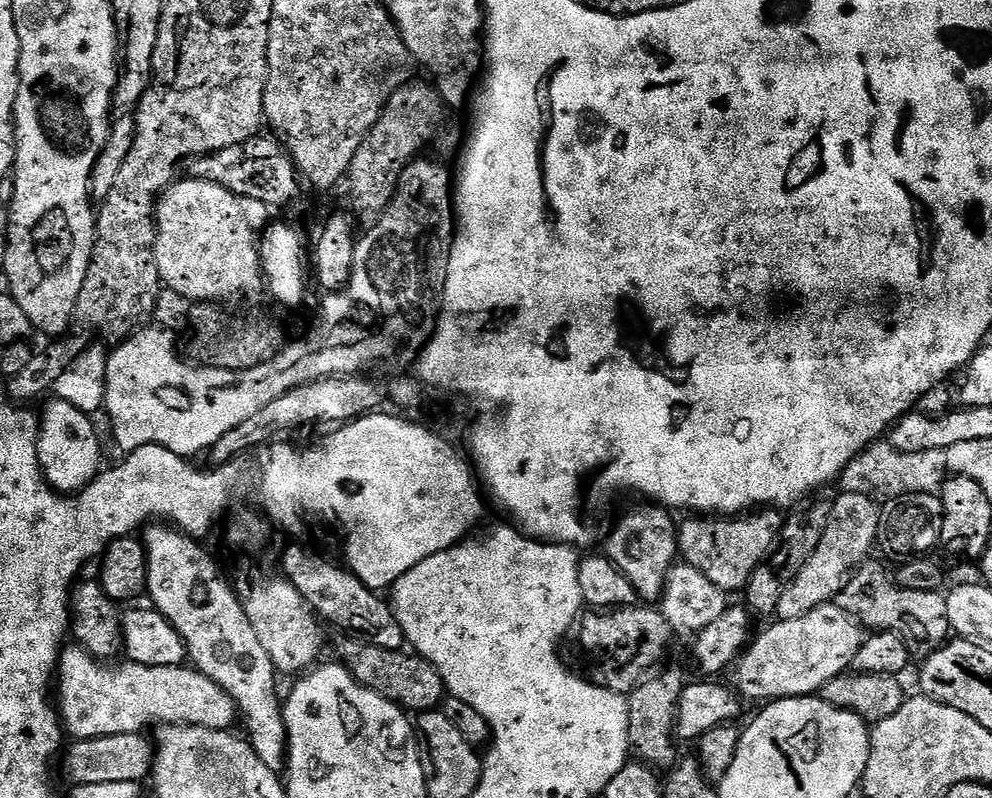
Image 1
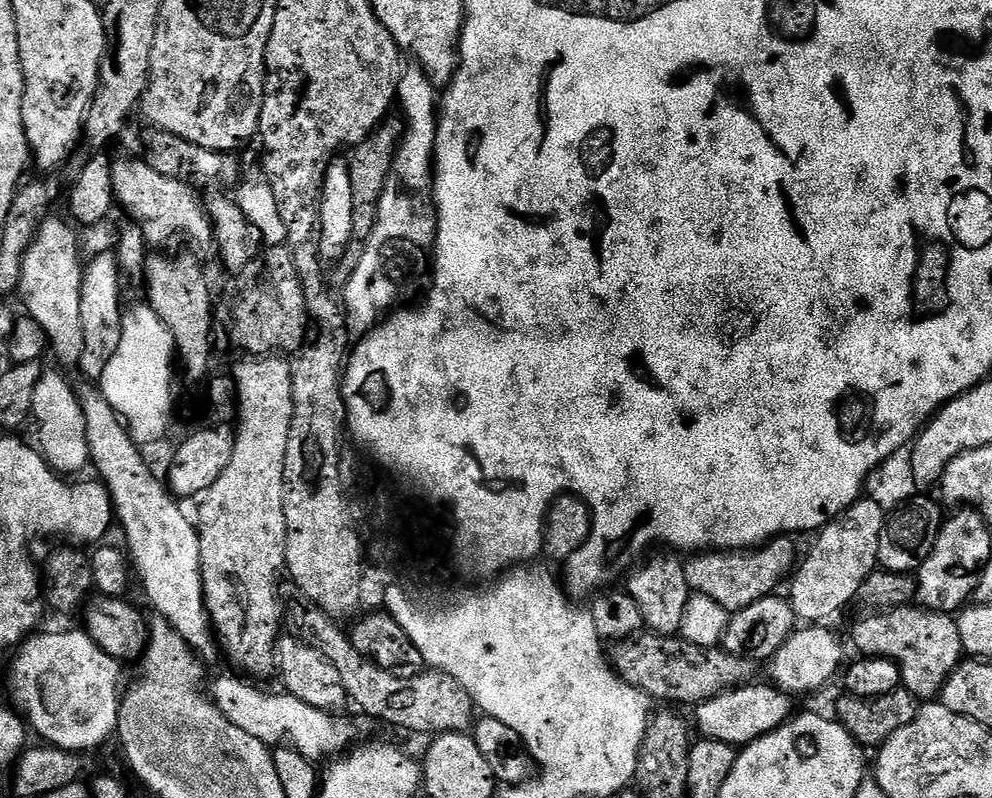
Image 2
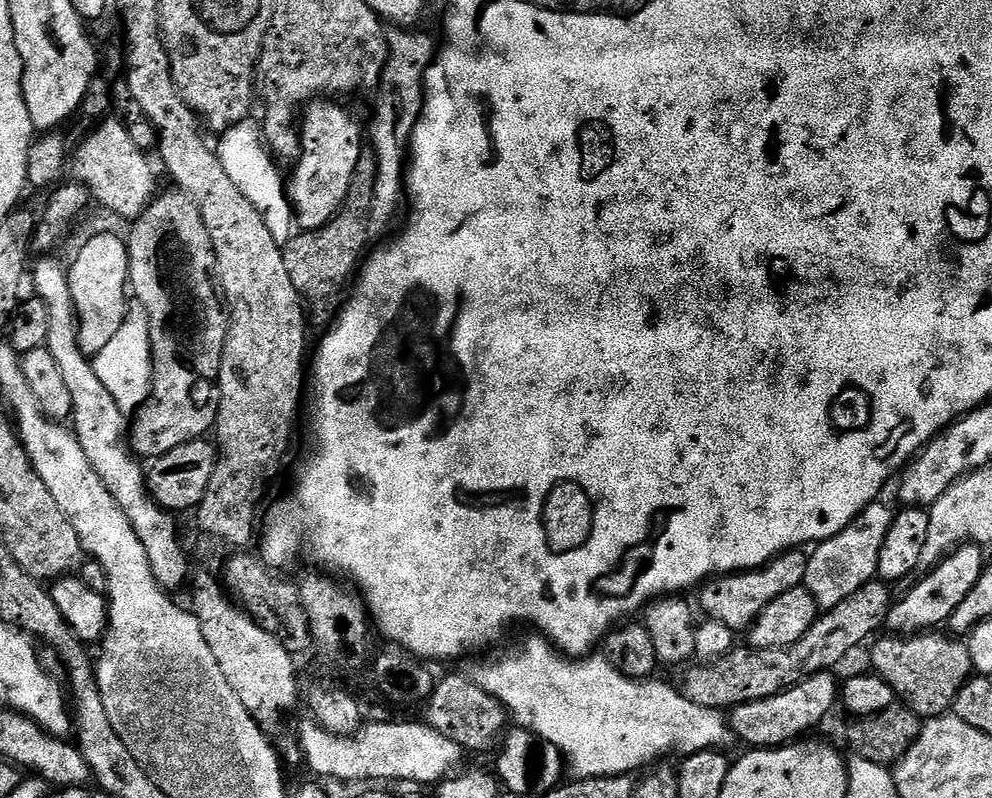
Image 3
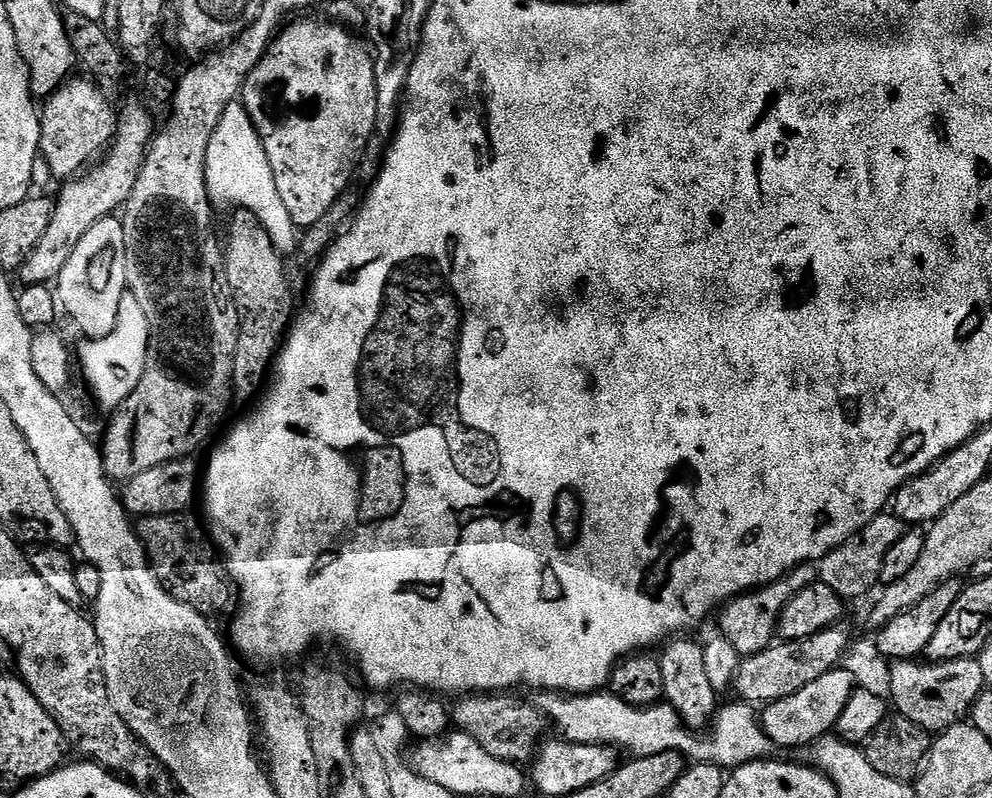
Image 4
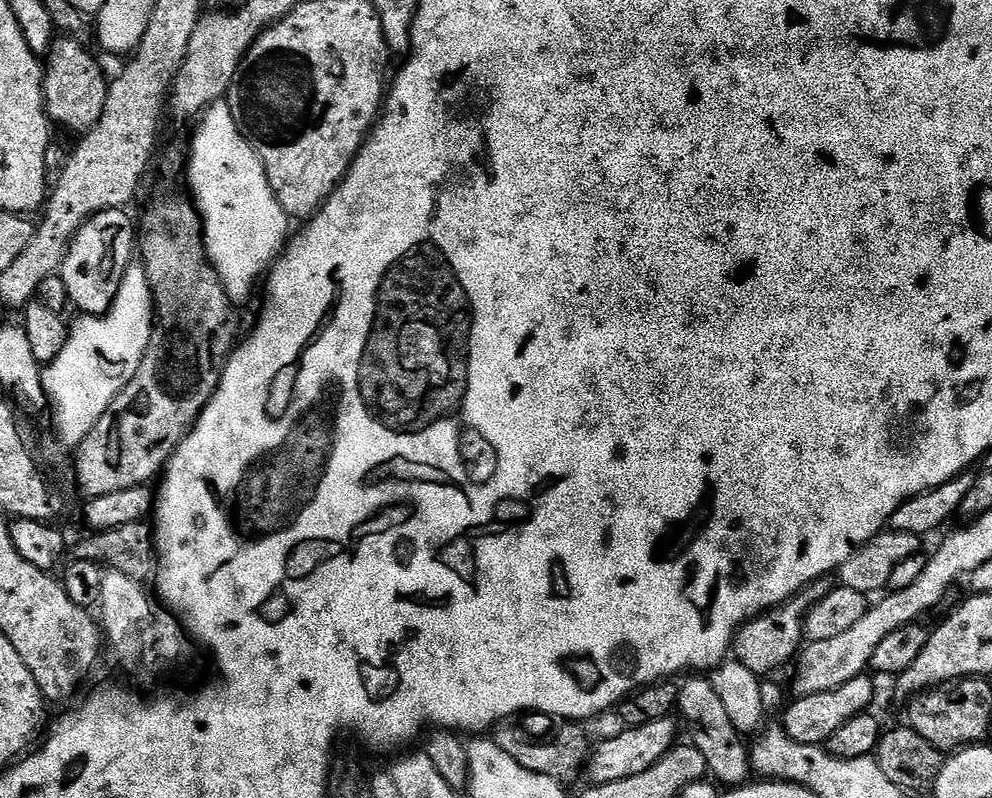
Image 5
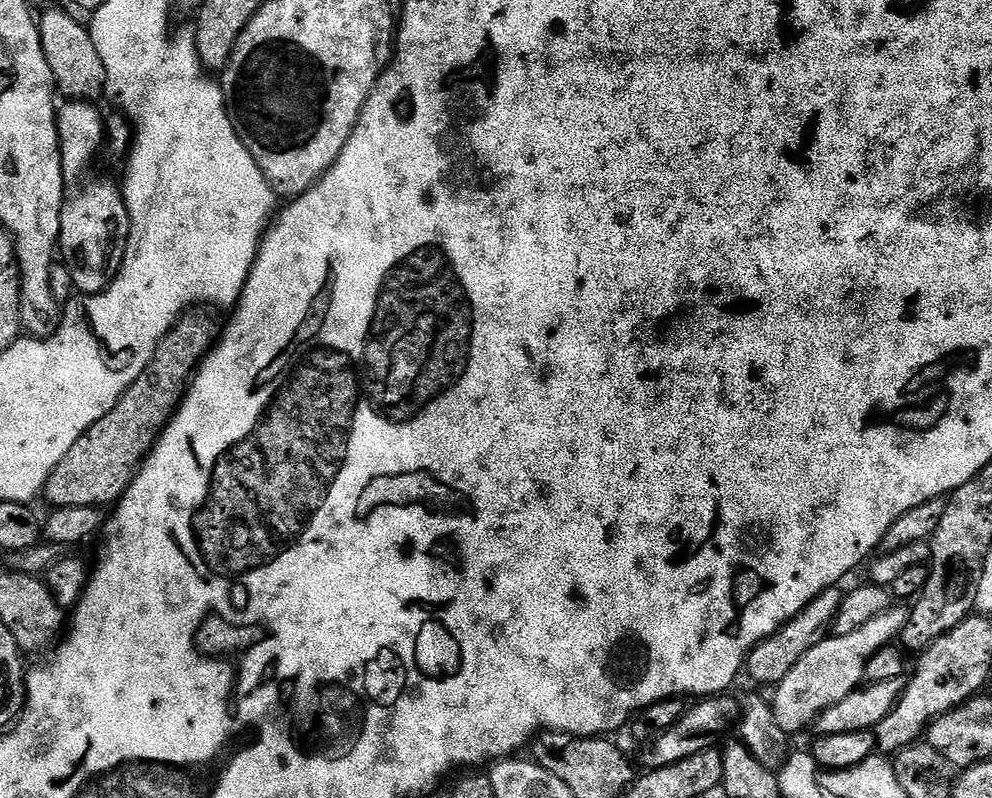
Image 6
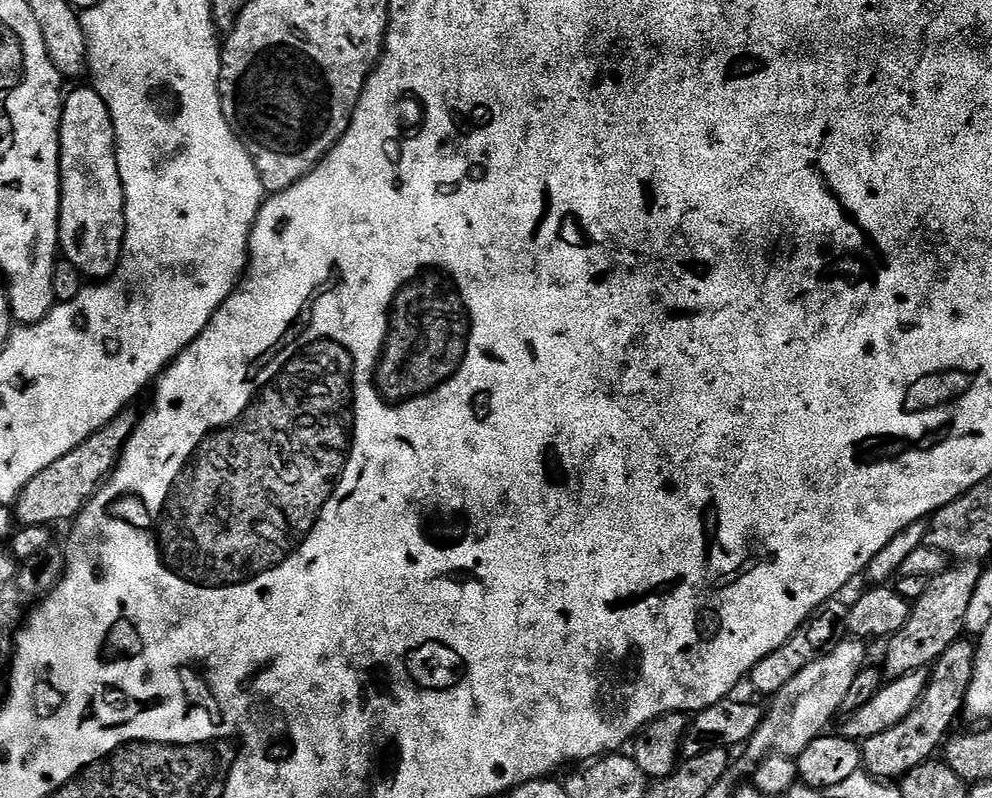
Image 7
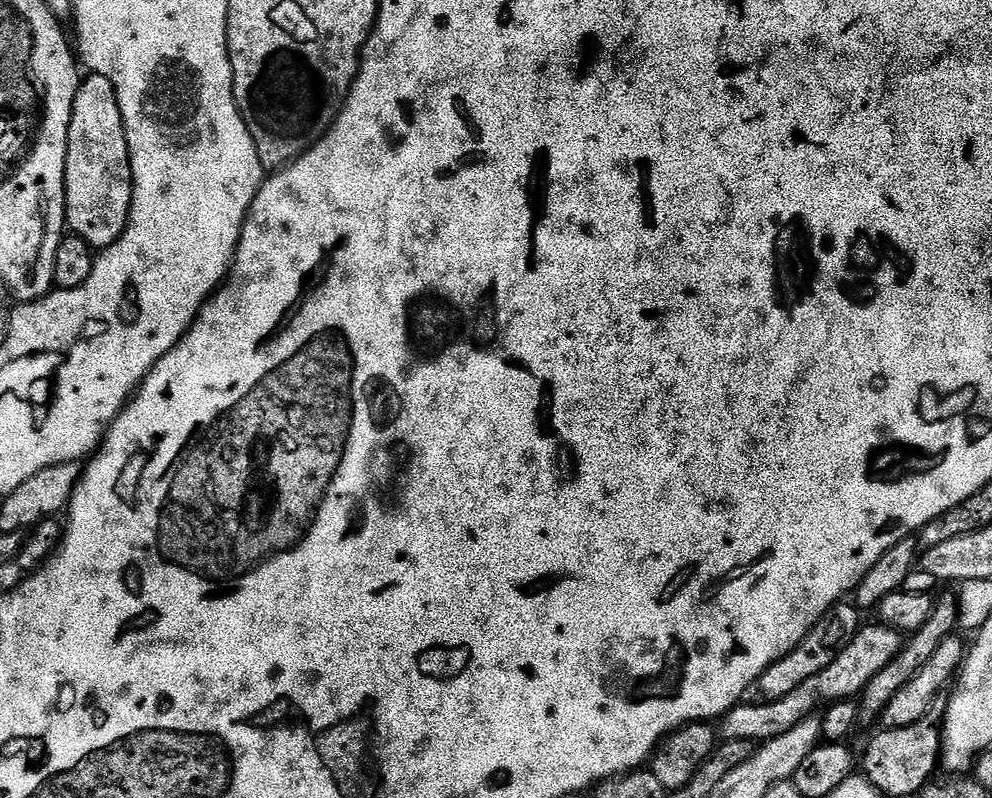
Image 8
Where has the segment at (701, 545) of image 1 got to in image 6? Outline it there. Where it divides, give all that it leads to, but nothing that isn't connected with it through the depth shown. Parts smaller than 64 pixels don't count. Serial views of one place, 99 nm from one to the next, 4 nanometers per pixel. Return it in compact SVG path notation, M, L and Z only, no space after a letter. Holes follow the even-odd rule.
M840 586L822 590L822 594L818 594L818 598L808 603L794 619L786 622L770 638L753 646L746 661L746 676L748 672L749 678L756 684L769 686L780 684L782 678L786 678L786 674L790 674L790 670L798 666L798 661L802 658L802 654L806 654L806 650L814 650L818 642L828 639L834 618L844 601L844 593L845 589Z

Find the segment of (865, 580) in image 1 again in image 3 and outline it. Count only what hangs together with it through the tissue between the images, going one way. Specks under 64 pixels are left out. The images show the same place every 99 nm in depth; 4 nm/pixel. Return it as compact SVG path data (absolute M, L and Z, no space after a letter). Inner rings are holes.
M936 630L919 634L884 634L871 645L875 675L888 680L903 707L921 718L951 713L962 686L974 676L967 643L955 635L940 634Z

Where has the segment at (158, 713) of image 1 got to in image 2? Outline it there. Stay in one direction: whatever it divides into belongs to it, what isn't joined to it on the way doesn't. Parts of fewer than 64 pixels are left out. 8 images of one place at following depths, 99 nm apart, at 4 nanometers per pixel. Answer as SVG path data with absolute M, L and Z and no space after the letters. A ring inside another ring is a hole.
M45 630L37 631L35 634L29 635L15 649L14 655L16 657L12 660L12 669L8 672L8 688L12 691L10 695L11 703L14 705L21 717L26 718L26 724L29 729L32 728L41 736L45 745L61 748L67 752L74 752L77 754L85 754L91 748L100 748L108 739L113 739L116 731L116 723L118 722L118 714L120 713L120 697L122 695L122 683L120 684L120 668L122 668L121 661L116 660L110 654L106 654L106 650L102 650L102 646L98 646L98 642L94 642L94 638L90 638L88 633L83 630L77 632L44 632ZM220 676L220 677L217 678L216 681L213 682L213 684L212 684L212 681L211 681L211 684L210 684L210 695L211 695L211 697L212 697L212 700L213 700L213 701L215 702L215 704L218 706L218 710L222 710L222 714L226 714L226 718L230 718L230 722L234 722L234 724L235 724L236 726L238 726L238 728L239 728L240 730L246 730L246 734L250 734L250 738L258 738L262 743L264 743L264 744L266 744L266 745L269 745L269 746L284 746L284 745L287 745L287 747L289 747L289 748L293 748L294 750L298 750L298 754L302 754L304 757L306 757L307 760L311 760L311 761L313 761L313 762L320 762L320 759L322 759L323 756L328 756L328 755L329 755L328 757L331 757L333 754L336 754L336 753L332 753L332 754L331 754L331 752L336 752L336 751L338 751L339 748L342 747L343 744L347 742L347 740L352 740L352 739L353 739L352 741L355 741L355 740L357 739L357 737L355 738L355 736L358 735L359 732L360 732L359 726L356 725L356 724L351 724L351 722L348 721L348 720L343 720L343 718L340 717L340 714L333 714L333 713L330 713L330 712L323 712L322 710L318 710L318 709L315 708L314 706L310 706L310 705L307 704L306 702L302 702L302 701L299 700L298 698L294 698L293 696L290 696L290 695L287 695L287 694L281 694L281 696L271 696L270 693L268 693L268 692L263 692L262 689L260 689L260 688L255 688L255 686L252 685L252 684L247 684L247 682L248 682L248 683L252 683L252 682L249 682L247 679L244 679L244 680L239 680L239 678L236 677L236 676Z

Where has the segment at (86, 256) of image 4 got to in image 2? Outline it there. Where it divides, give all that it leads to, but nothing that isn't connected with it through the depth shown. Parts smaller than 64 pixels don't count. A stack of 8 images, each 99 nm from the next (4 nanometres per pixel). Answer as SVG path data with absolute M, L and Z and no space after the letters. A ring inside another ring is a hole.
M104 252L84 268L84 281L80 291L80 309L82 310L82 334L84 349L78 365L79 371L89 376L89 381L99 381L100 376L114 358L118 342L122 338L122 307L120 308L120 271L122 265L115 255Z

